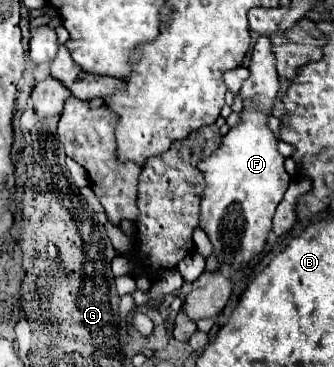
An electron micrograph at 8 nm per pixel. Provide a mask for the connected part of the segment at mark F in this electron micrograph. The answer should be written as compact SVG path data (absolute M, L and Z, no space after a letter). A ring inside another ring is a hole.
M242 112L244 122L230 128L228 136L224 136L220 148L202 160L198 164L200 172L206 180L206 190L200 202L200 228L208 234L212 242L212 252L218 258L222 266L240 266L250 262L254 256L258 256L266 244L266 238L272 228L272 216L280 200L284 198L284 192L290 184L290 176L284 170L284 156L278 154L276 142L278 136L266 128L268 114L264 112Z

